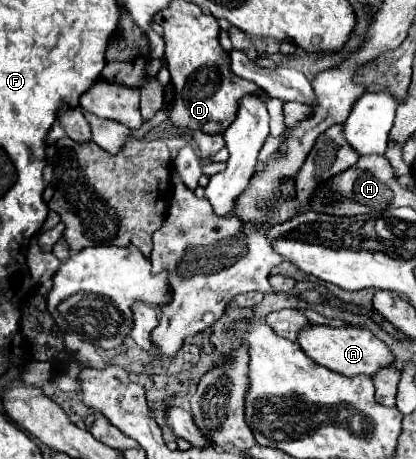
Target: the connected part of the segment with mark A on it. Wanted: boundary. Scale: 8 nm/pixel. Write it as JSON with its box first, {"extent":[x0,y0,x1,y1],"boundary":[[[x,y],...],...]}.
{"extent":[298,325,396,377],"boundary":[[[314,325],[314,327],[306,327],[300,331],[298,343],[302,345],[304,353],[310,359],[348,377],[356,377],[356,375],[374,377],[376,371],[392,367],[396,363],[396,357],[390,351],[390,347],[378,337],[374,337],[372,331],[368,329],[358,329],[358,327],[338,329],[338,327],[328,327],[328,325]]]}

